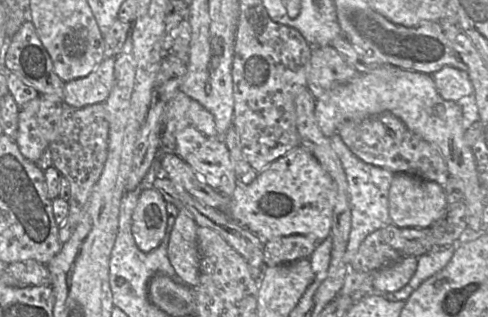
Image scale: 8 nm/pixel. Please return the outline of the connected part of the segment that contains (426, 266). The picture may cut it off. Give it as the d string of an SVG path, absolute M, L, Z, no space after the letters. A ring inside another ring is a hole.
M453 243L449 247L432 249L418 258L415 274L410 281L400 290L383 294L390 301L407 301L411 294L428 278L443 270L451 260L455 250L462 245Z

